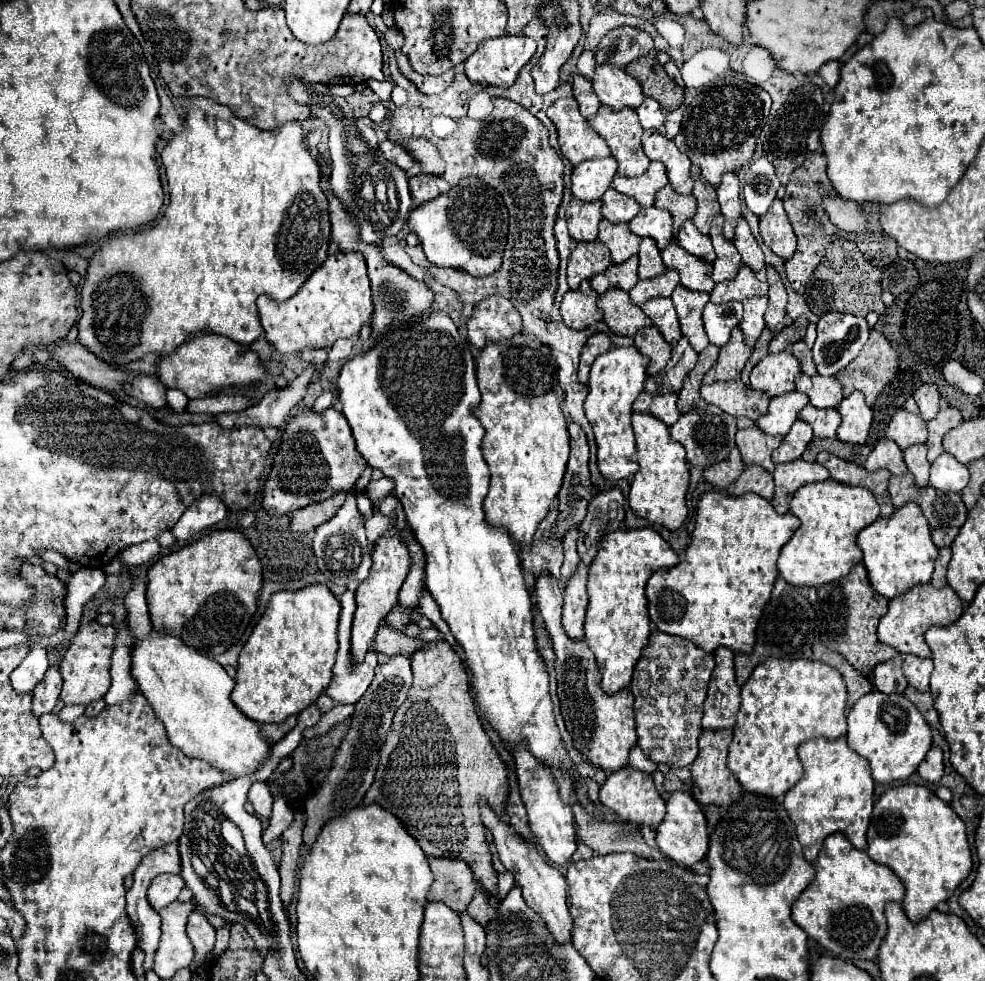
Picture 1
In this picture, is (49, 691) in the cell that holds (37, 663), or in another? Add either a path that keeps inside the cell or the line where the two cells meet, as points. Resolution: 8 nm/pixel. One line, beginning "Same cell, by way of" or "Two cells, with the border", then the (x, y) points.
Two cells, with the border (32, 693), (37, 688), (37, 685), (44, 679), (45, 673), (49, 670), (50, 667)

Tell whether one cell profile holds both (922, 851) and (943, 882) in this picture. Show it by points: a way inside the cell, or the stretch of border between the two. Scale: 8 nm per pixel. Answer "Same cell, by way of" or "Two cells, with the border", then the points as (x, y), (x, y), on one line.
Same cell, by way of (933, 868)

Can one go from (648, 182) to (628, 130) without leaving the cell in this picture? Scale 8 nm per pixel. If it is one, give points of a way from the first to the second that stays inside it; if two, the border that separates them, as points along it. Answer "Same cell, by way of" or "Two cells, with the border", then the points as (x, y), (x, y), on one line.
Two cells, with the border (617, 174), (623, 177), (638, 177), (639, 175), (643, 175), (643, 173), (647, 172), (647, 169), (649, 168), (651, 161)

